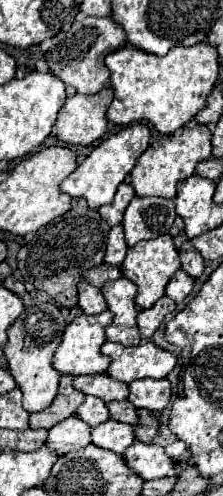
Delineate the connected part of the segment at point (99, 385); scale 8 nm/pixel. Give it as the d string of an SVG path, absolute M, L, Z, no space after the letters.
M92 374L92 376L76 376L72 380L72 386L80 390L82 394L92 394L96 398L102 398L104 402L110 400L126 400L128 398L128 384L116 382L108 378L106 374Z

